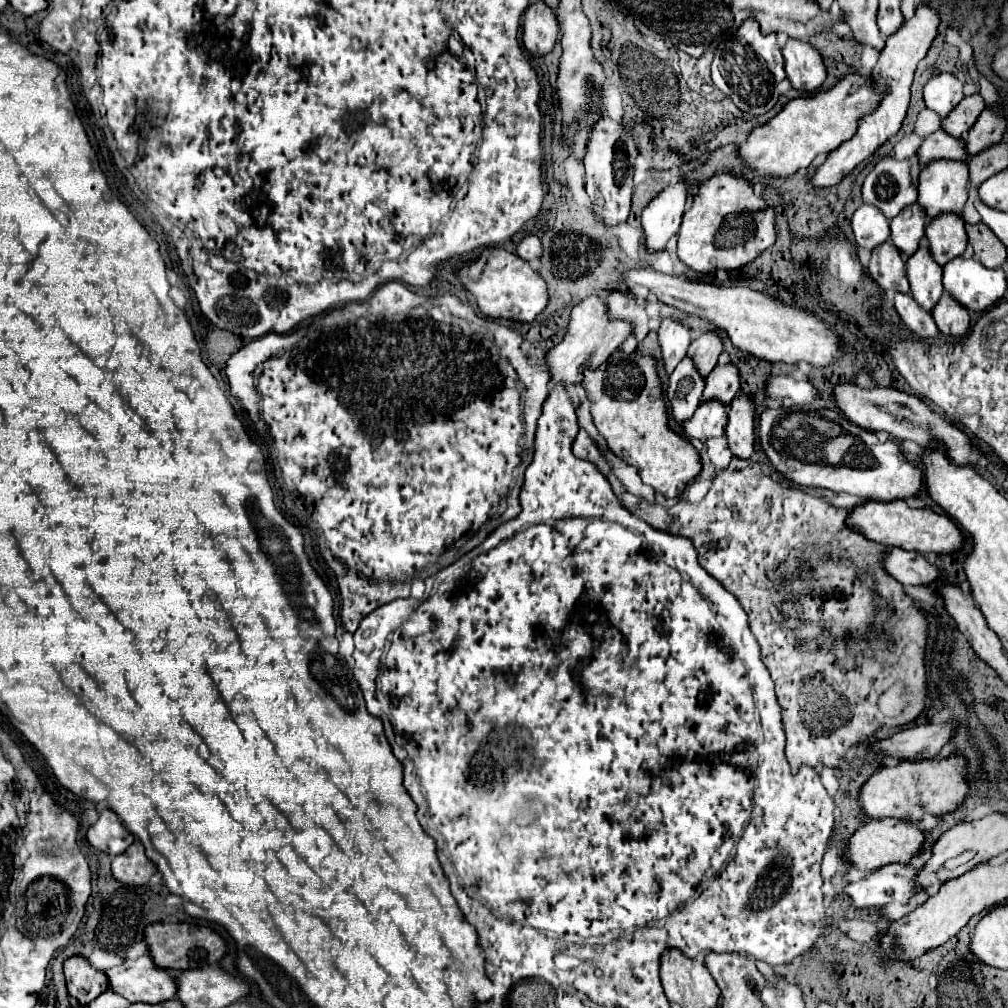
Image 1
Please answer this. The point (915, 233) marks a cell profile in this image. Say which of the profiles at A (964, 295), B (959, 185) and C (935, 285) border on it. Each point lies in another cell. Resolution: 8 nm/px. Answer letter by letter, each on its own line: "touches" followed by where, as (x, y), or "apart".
A: apart
B: touches (922, 211)
C: touches (916, 250)

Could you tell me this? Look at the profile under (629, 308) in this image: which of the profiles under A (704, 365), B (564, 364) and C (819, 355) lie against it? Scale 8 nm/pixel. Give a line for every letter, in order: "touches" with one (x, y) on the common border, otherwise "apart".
A: apart
B: touches (616, 319)
C: touches (630, 294)

